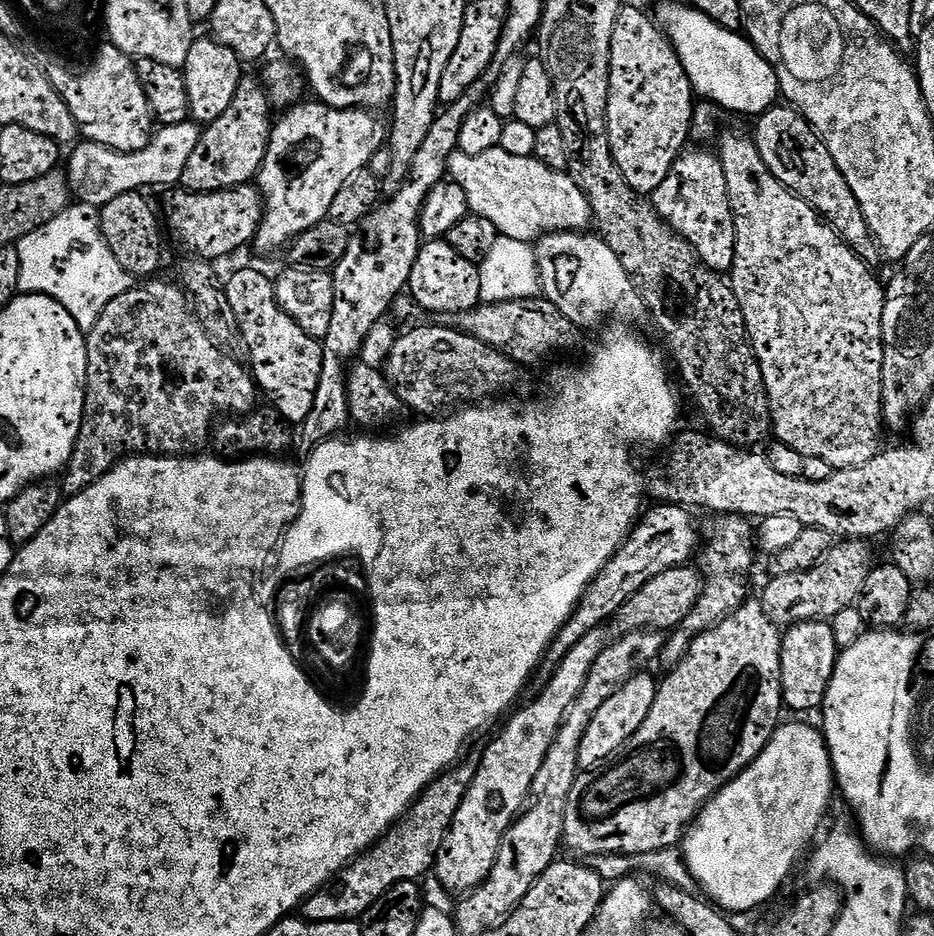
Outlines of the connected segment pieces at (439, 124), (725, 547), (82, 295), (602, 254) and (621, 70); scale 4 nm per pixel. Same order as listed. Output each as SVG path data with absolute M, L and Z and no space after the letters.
M489 70L482 79L474 82L458 102L447 105L437 115L434 126L430 126L430 134L414 154L412 167L408 169L408 179L395 189L392 201L381 203L372 209L365 220L358 225L360 233L353 235L348 241L348 249L342 259L331 269L334 282L334 314L330 318L330 330L324 336L322 347L324 361L322 374L318 382L318 390L314 398L314 406L302 425L304 440L308 446L317 445L322 440L331 440L350 424L348 410L348 382L346 379L346 363L359 357L360 347L370 334L374 325L381 323L388 312L388 307L396 300L396 295L408 287L410 270L420 253L422 237L420 234L420 215L422 206L434 190L445 179L448 160L458 149L458 130L462 130L462 122L466 114L470 114L481 103L480 100L489 95L490 86L495 84L497 73Z
M717 515L713 520L713 524L708 528L708 536L706 532L706 539L698 552L698 561L700 560L698 571L703 577L698 602L694 606L694 610L690 610L690 614L686 614L686 618L682 618L679 626L667 633L664 645L660 651L658 664L659 667L664 667L663 671L665 673L673 672L676 669L678 662L682 662L686 650L690 650L690 646L696 638L701 636L706 630L710 630L714 625L723 622L731 612L736 612L746 602L746 596L744 596L744 575L752 568L752 548L754 552L753 521L747 516L736 515Z
M69 203L68 208L58 214L58 218L50 218L46 226L38 226L33 232L16 241L15 246L20 265L19 291L33 296L54 298L54 302L66 306L70 318L74 318L74 322L78 322L78 326L86 334L92 331L102 310L106 310L106 306L110 306L110 302L114 302L118 294L124 294L128 288L133 287L134 277L122 266L122 262L118 262L118 258L114 258L114 250L110 250L102 234L100 208L95 204Z
M586 230L582 232L547 232L535 241L533 252L535 260L538 262L543 299L547 300L556 312L571 322L575 329L590 328L604 316L610 315L630 324L638 324L638 321L647 319L646 306L640 298L640 294L636 292L633 280L622 265L622 260L597 233Z
M621 7L616 14L616 20L612 23L612 53L610 54L610 70L609 70L609 102L608 102L608 136L609 148L612 151L614 162L618 166L618 170L622 170L622 174L626 178L628 185L641 194L651 194L654 190L658 190L658 186L662 186L662 182L667 178L668 172L672 169L672 163L680 157L680 153L685 151L686 145L689 143L690 133L692 131L692 114L694 111L694 93L692 91L692 83L688 81L686 70L682 66L680 59L676 57L676 51L672 49L672 43L668 40L660 30L660 25L656 23L651 15L648 16L644 12L639 12L636 8Z

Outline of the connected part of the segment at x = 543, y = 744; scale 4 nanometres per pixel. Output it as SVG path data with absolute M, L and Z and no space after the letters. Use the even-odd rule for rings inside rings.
M576 659L563 660L551 669L548 685L525 708L517 707L507 717L508 725L500 737L478 760L474 782L470 782L470 790L466 790L466 798L462 798L462 806L458 806L458 814L454 814L454 822L434 861L434 873L446 891L467 894L488 879L506 830L525 807L534 778L542 770L542 762L550 754L570 706L574 706L582 686L586 686L586 678L590 678L591 659Z

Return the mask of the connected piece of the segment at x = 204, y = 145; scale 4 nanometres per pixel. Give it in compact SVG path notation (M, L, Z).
M245 75L240 81L234 100L219 118L201 131L200 141L190 154L190 162L182 170L180 184L189 192L221 192L253 183L266 158L268 139L272 137L273 105L261 81Z

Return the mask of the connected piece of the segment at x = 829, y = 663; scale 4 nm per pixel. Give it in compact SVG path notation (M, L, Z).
M807 620L791 625L783 633L780 642L780 688L784 692L783 703L796 712L819 709L828 692L830 678L836 669L836 632L831 623L823 620Z

